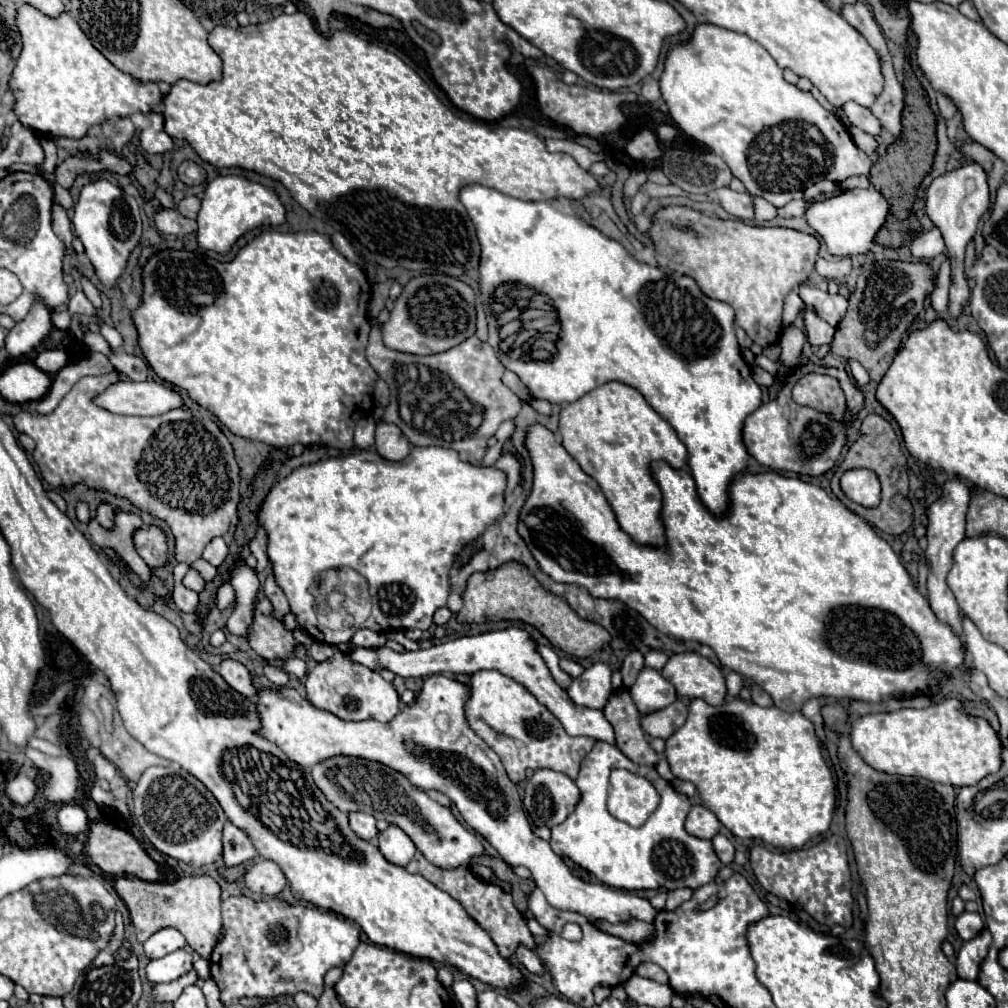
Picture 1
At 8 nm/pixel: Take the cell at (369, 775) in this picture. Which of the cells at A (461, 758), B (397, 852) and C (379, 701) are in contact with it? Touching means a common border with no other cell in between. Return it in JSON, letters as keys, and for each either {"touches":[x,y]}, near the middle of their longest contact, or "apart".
{"A":{"touches":[377,762]},"B":{"touches":[405,834]},"C":"apart"}

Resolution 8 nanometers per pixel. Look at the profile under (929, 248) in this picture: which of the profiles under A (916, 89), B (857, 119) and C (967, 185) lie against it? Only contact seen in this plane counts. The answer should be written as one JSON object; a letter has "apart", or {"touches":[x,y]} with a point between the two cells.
{"A":{"touches":[913,239]},"B":"apart","C":{"touches":[941,234]}}

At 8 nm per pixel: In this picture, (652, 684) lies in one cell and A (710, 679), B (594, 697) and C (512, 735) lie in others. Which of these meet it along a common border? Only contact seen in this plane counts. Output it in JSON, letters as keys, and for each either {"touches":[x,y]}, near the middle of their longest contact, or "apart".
{"A":{"touches":[669,682]},"B":"apart","C":"apart"}

